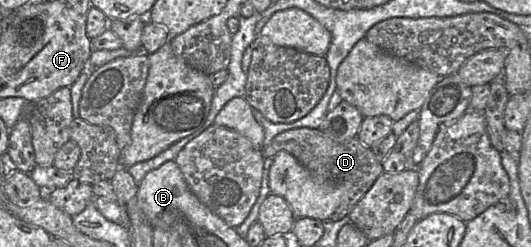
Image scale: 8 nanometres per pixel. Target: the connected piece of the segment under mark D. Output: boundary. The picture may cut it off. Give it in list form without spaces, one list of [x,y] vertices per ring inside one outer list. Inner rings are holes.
[[[306,127],[284,131],[275,136],[268,147],[263,148],[264,158],[273,158],[280,151],[291,154],[319,182],[344,185],[345,200],[331,215],[329,221],[337,222],[348,216],[355,205],[372,187],[383,173],[381,163],[375,158],[371,148],[362,144],[357,137],[344,142],[335,142],[319,129]]]

